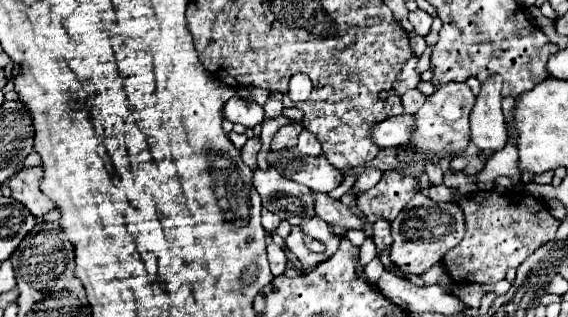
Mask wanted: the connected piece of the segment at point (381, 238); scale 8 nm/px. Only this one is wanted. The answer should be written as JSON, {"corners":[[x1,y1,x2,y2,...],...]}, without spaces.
{"corners":[[380,219,380,221,376,221,376,223,374,223,374,243,376,243,376,247,378,247,378,255,380,255,380,251,382,251,386,245,390,245,390,243,392,243,392,235,390,235,390,221]]}

